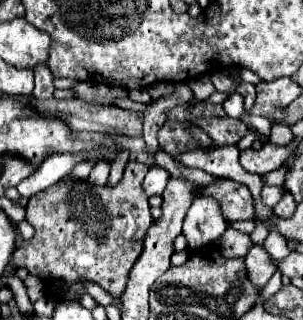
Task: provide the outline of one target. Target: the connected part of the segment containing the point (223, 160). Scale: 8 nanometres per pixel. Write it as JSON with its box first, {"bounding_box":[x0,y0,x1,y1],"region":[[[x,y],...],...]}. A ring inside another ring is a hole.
{"bounding_box":[178,145,274,222],"region":[[[226,145],[226,147],[216,147],[214,151],[202,151],[202,149],[188,151],[188,153],[182,153],[178,157],[178,161],[188,167],[198,167],[198,169],[206,171],[208,175],[214,175],[216,179],[234,179],[234,181],[246,185],[254,193],[256,216],[263,222],[267,222],[274,215],[274,211],[265,206],[261,200],[264,179],[262,179],[262,175],[248,173],[240,165],[238,155],[240,155],[240,149],[236,145]]]}

